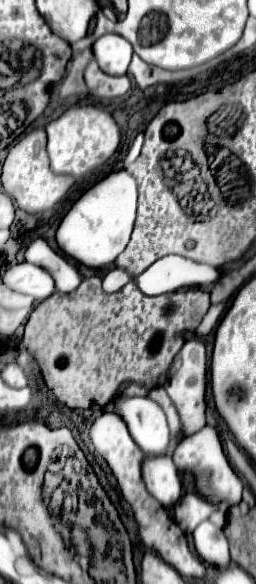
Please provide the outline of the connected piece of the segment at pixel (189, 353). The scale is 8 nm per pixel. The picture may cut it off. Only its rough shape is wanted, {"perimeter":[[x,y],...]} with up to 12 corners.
{"perimeter":[[199,337],[173,359],[165,391],[183,437],[205,427],[207,353]]}

